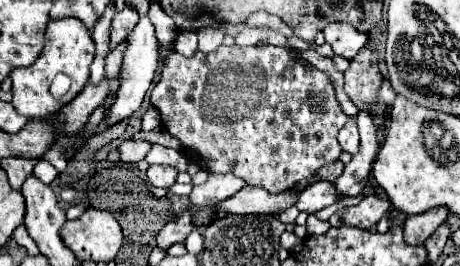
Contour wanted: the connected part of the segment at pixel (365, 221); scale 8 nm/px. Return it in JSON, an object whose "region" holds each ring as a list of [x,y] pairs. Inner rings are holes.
{"region":[[[372,194],[372,196],[366,196],[358,206],[338,210],[330,218],[330,224],[334,228],[352,226],[352,228],[360,228],[360,230],[370,230],[380,222],[380,218],[388,210],[390,210],[390,202],[384,200],[384,198],[378,198],[376,194]]]}

